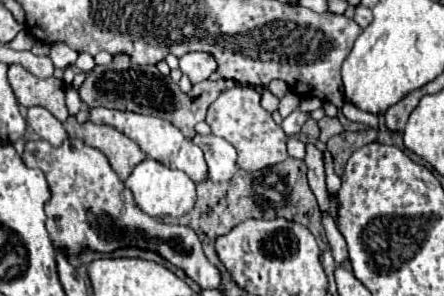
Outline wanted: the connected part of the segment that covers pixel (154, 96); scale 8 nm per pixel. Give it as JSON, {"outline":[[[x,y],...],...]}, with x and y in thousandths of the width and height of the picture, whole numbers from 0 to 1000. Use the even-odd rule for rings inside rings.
{"outline":[[[257,186],[248,220],[216,220],[198,247],[194,274],[180,294],[180,334],[198,361],[234,355],[248,368],[279,368],[279,375],[302,375],[302,382],[374,402],[387,422],[396,422],[423,470],[432,470],[441,456],[437,422],[464,402],[464,375],[473,348],[482,348],[482,334],[491,334],[491,321],[509,307],[514,294],[536,294],[536,287],[545,280],[523,267],[491,267],[491,274],[464,267],[455,280],[441,280],[428,314],[410,314],[401,280],[392,280],[383,260],[369,260],[351,233],[351,220],[320,226],[320,220],[302,220],[288,186]]]}

